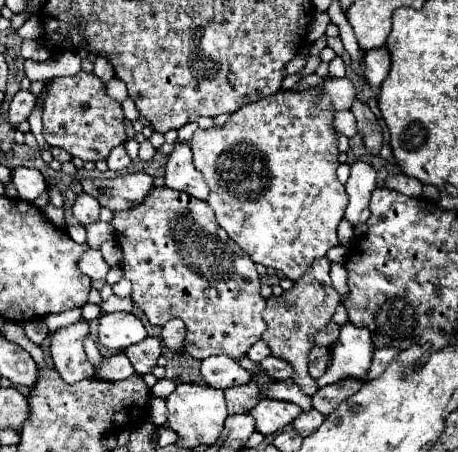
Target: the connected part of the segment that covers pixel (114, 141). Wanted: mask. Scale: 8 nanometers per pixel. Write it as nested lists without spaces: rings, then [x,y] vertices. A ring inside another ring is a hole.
[[[78,72],[76,76],[56,78],[50,84],[42,124],[44,138],[50,146],[64,148],[68,154],[86,160],[106,160],[110,150],[126,140],[122,106],[106,94],[104,82],[94,72]]]

